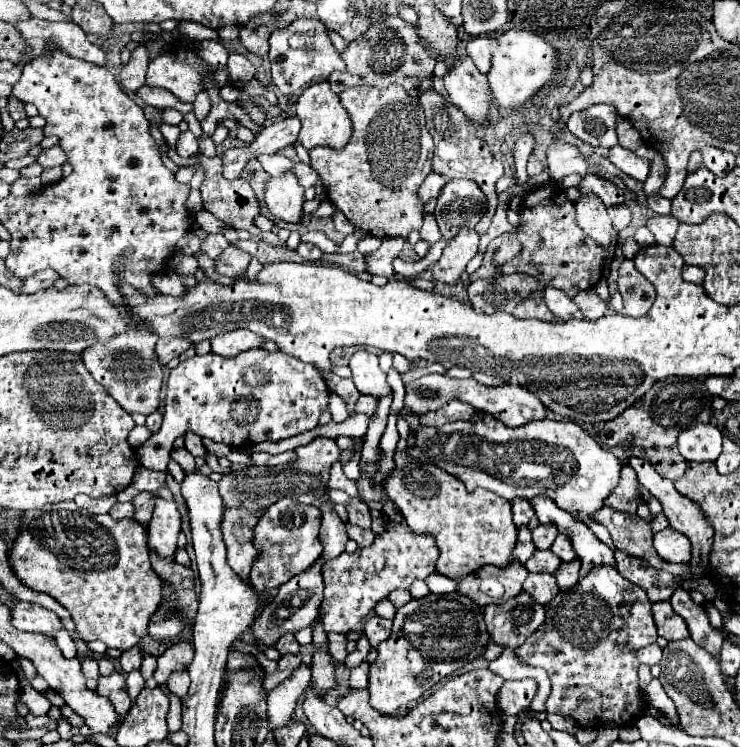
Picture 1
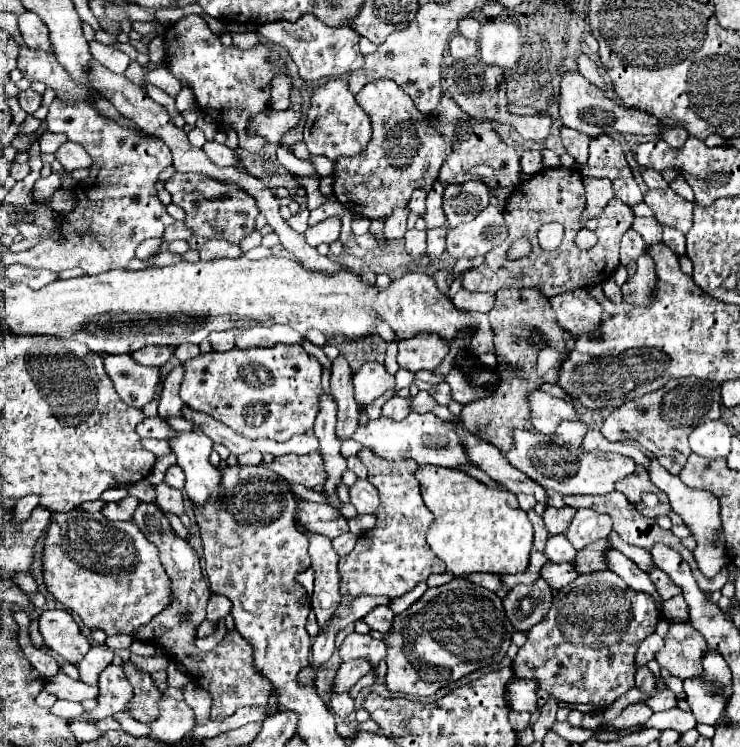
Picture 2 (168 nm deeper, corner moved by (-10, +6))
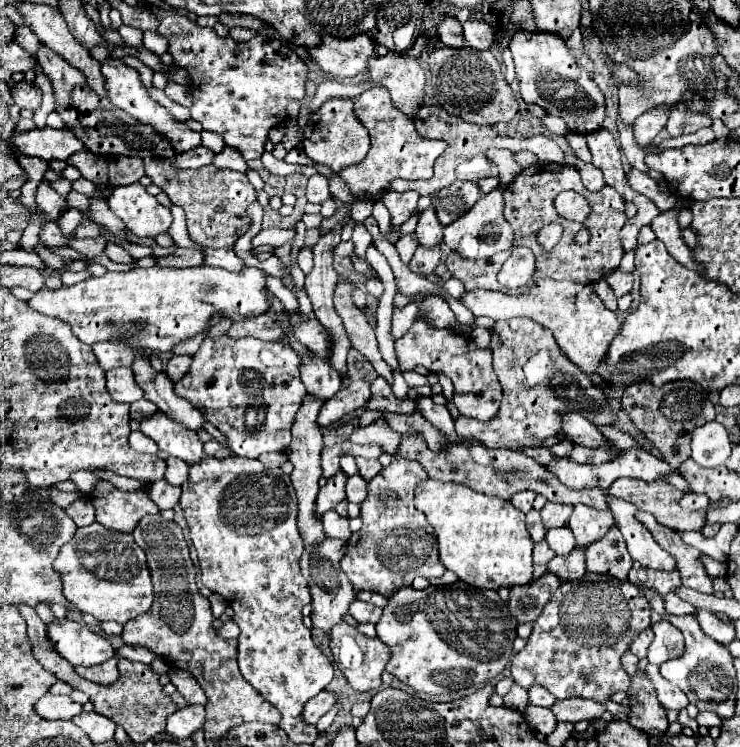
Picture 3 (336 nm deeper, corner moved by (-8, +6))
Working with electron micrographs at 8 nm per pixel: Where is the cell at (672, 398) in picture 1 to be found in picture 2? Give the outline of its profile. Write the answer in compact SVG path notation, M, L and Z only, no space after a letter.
M695 377L687 379L671 379L665 387L647 393L641 399L633 399L615 409L607 421L603 423L601 433L609 441L633 441L643 451L653 455L669 473L679 475L687 457L691 455L691 447L687 437L701 419L719 419L721 415L721 391L719 383L699 381Z

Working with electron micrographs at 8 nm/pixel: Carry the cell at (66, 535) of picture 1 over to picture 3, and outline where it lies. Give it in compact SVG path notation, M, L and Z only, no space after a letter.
M93 523L89 527L77 529L75 537L61 547L59 557L55 559L53 567L59 571L63 579L63 595L71 607L75 607L81 613L93 615L97 621L117 621L119 625L125 625L129 619L135 619L141 613L147 613L153 605L153 585L151 585L151 573L147 569L145 553L143 549L133 541L127 533L115 533L105 529L99 523Z

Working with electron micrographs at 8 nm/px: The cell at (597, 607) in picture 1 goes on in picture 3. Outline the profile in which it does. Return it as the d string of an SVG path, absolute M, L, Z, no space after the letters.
M585 573L585 577L577 581L567 581L551 595L543 613L535 621L527 645L513 657L511 677L525 689L529 689L529 685L533 683L541 683L557 699L587 697L605 703L613 693L629 689L629 675L623 671L619 659L629 649L633 635L649 627L649 615L649 601L645 601L641 589L631 585L629 581L619 583L613 577L601 577L593 573Z

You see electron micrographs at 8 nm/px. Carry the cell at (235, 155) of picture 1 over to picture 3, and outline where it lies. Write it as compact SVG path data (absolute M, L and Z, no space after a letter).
M197 147L187 153L175 155L175 165L181 169L199 169L213 161L213 153L207 147Z

